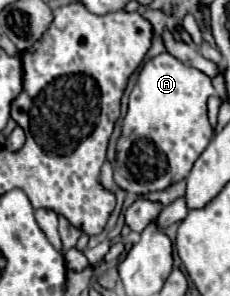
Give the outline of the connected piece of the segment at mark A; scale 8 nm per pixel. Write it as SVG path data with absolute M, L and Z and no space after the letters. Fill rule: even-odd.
M162 52L148 62L142 64L138 82L130 92L128 100L128 112L122 122L122 134L116 144L116 160L114 160L114 182L128 194L150 194L158 190L166 190L174 182L180 182L188 176L192 164L196 158L204 152L212 138L212 126L208 122L208 108L206 102L214 94L212 80L188 66L182 64L178 58L174 58L170 52Z

